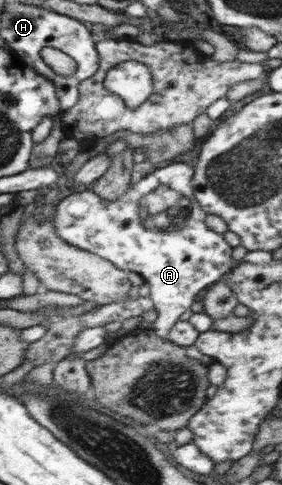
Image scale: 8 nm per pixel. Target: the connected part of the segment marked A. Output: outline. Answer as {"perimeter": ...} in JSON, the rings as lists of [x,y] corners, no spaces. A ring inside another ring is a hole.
{"perimeter":[[[179,162],[144,176],[115,202],[103,201],[91,191],[68,192],[64,199],[58,200],[51,208],[53,229],[65,242],[97,254],[121,270],[136,272],[145,279],[149,288],[148,296],[159,314],[153,322],[152,332],[164,340],[179,321],[179,316],[190,310],[197,294],[225,277],[236,265],[232,258],[232,248],[223,234],[209,230],[205,225],[208,214],[193,200],[193,177],[194,167]]]}

